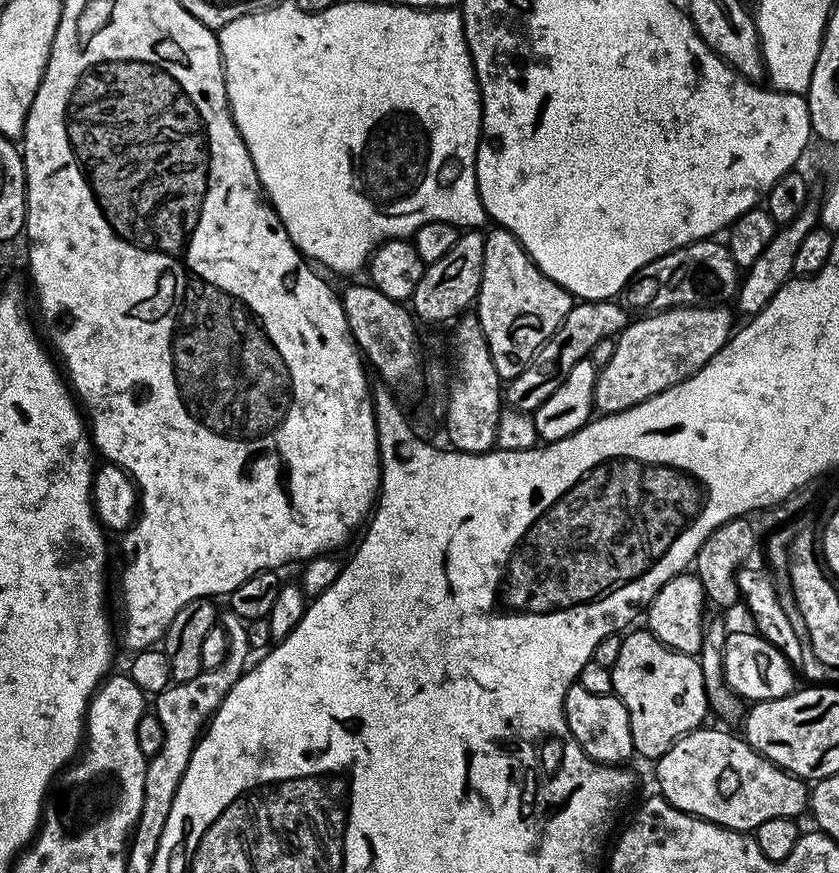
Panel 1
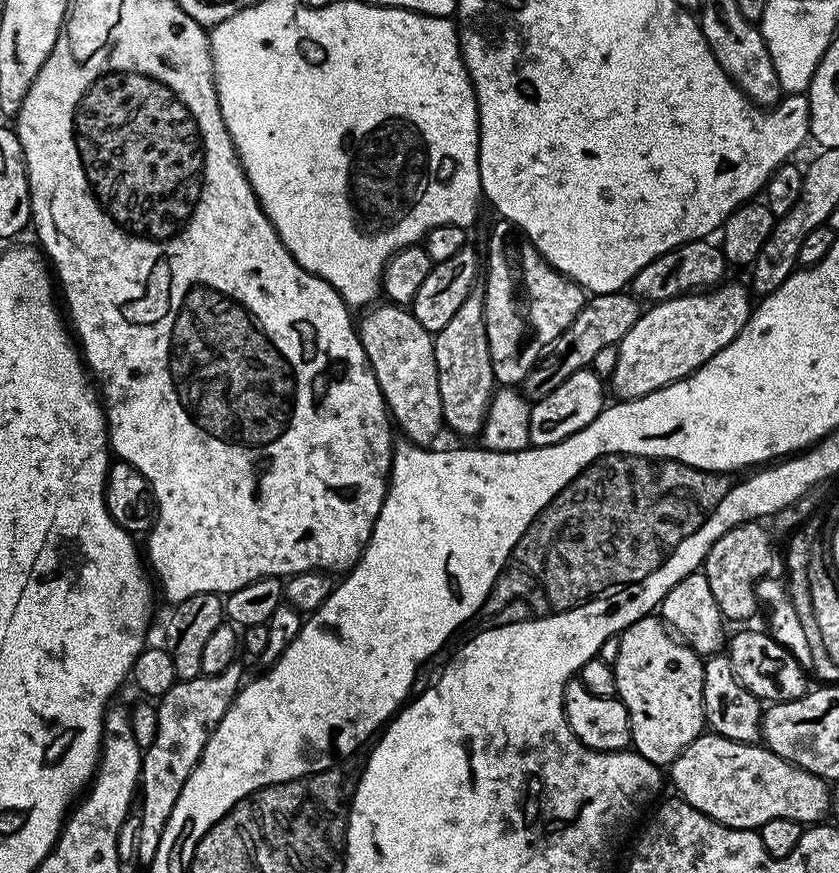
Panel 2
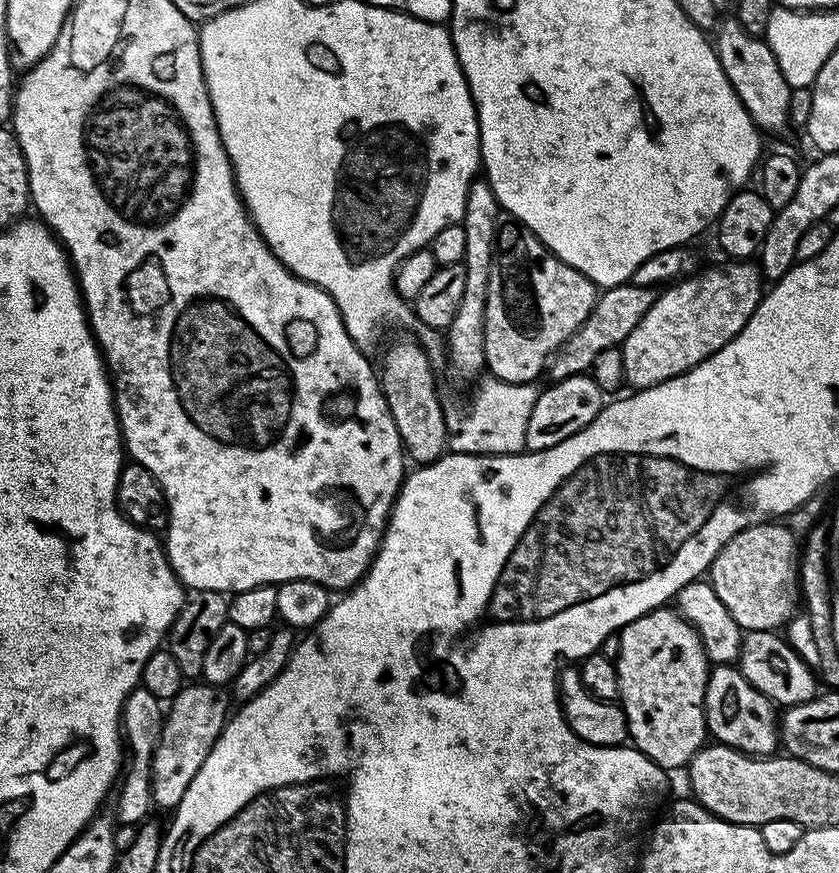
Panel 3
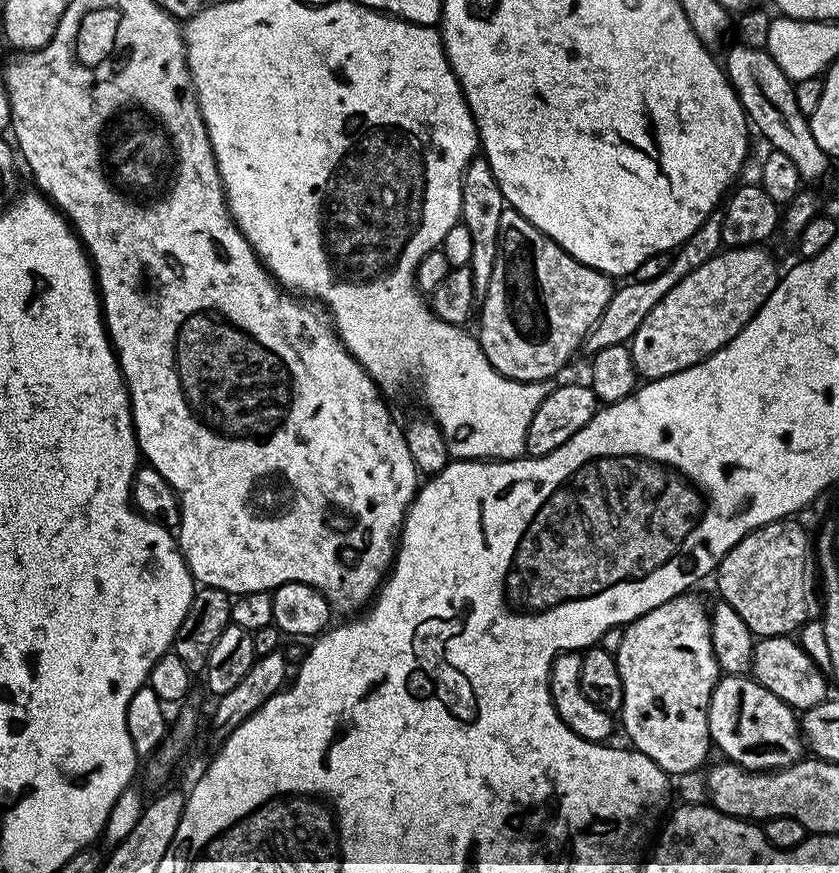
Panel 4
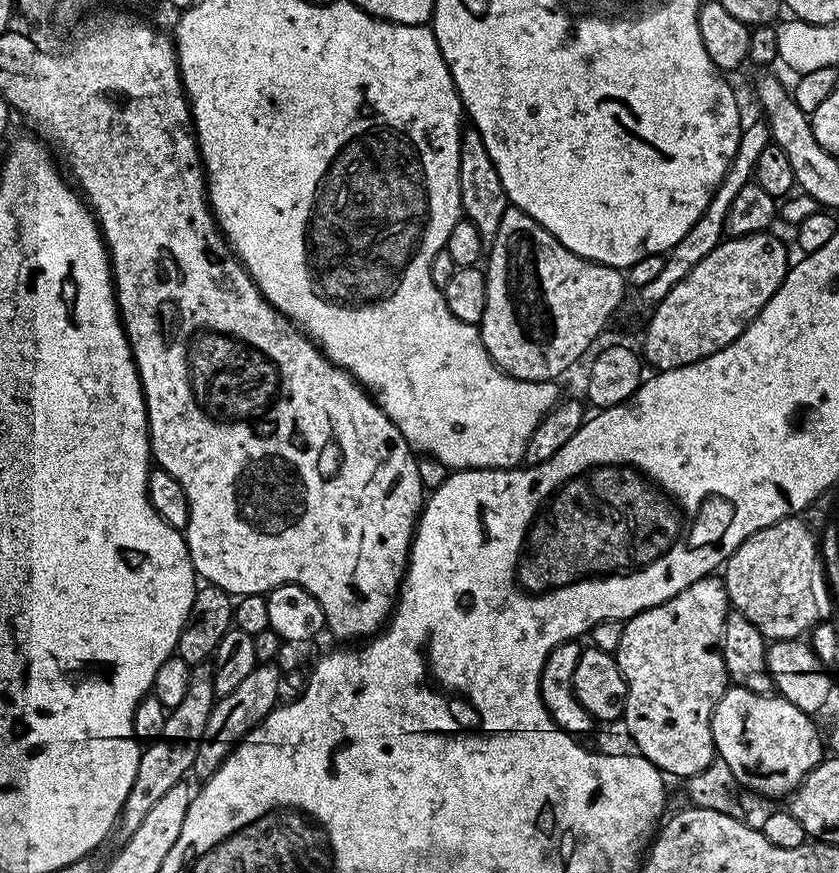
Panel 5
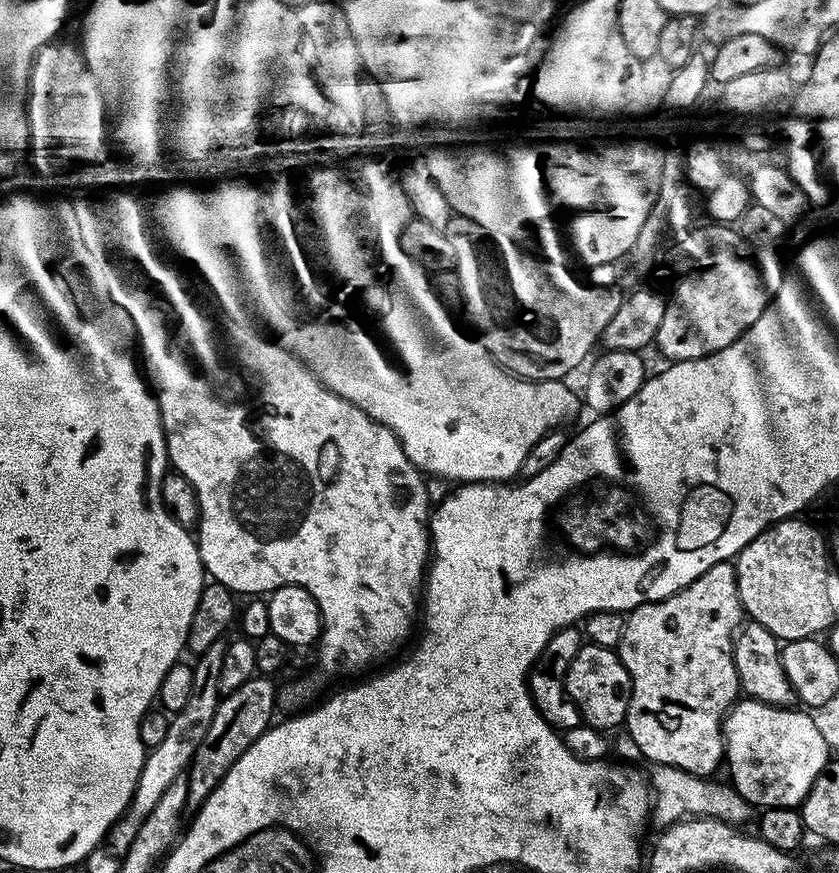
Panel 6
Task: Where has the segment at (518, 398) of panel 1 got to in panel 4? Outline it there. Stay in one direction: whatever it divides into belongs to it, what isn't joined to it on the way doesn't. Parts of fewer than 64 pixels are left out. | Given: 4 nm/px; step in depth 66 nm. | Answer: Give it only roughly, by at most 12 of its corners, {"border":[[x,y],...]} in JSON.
{"border":[[713,214],[671,253],[658,278],[613,291],[583,351],[628,344],[646,314],[721,248]]}

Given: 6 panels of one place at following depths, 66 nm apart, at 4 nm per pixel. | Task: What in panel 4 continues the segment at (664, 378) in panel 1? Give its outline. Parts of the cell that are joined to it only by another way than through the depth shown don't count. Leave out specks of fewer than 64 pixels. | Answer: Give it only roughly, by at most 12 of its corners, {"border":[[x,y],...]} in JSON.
{"border":[[767,247],[686,274],[632,335],[637,377],[722,350],[776,289]]}

